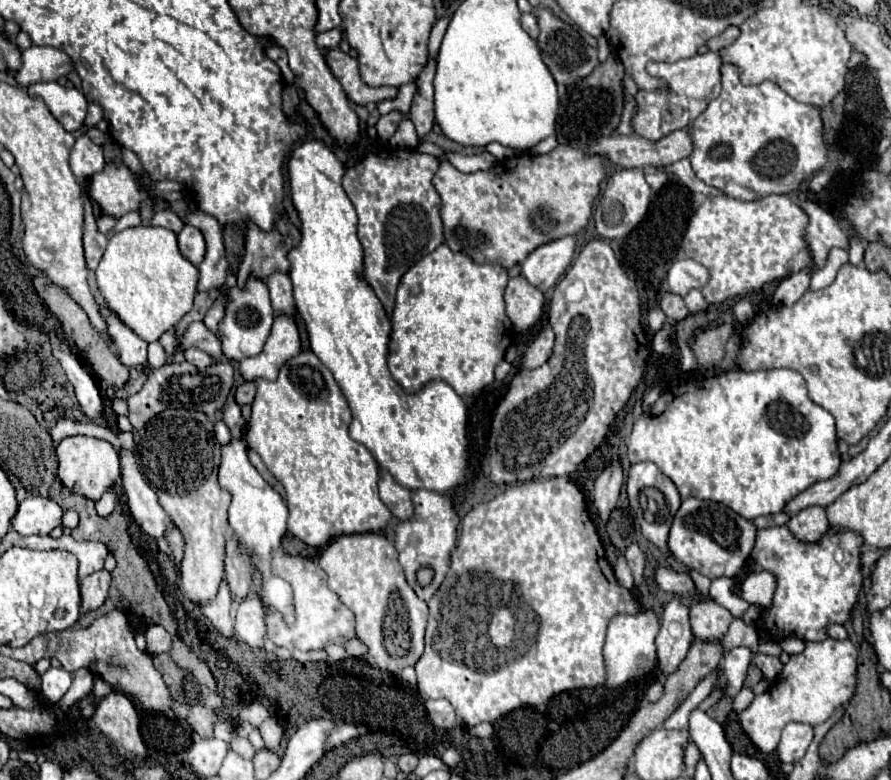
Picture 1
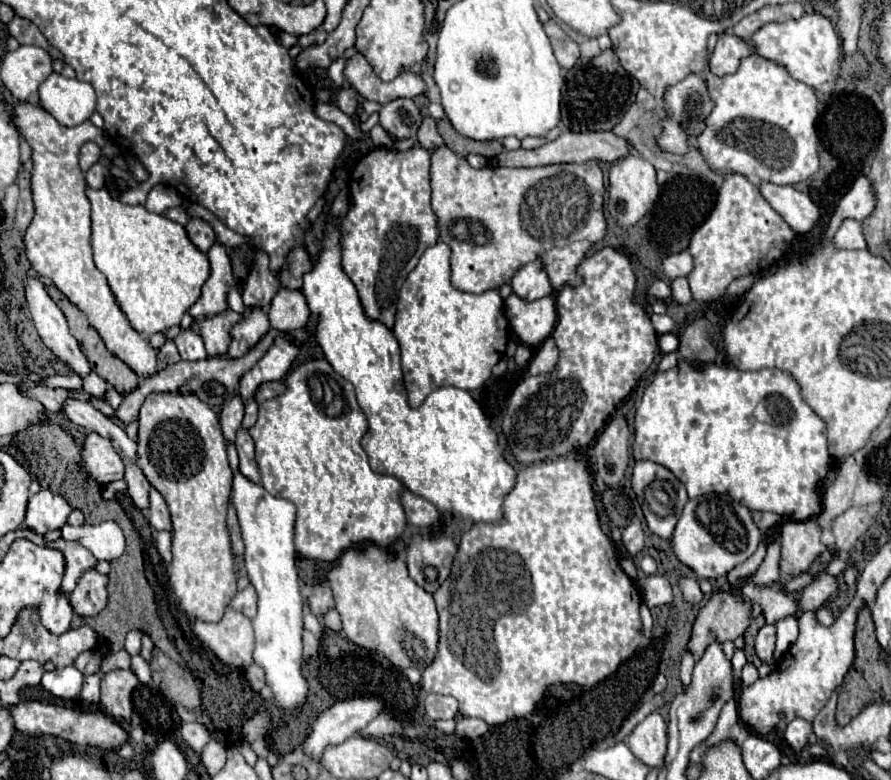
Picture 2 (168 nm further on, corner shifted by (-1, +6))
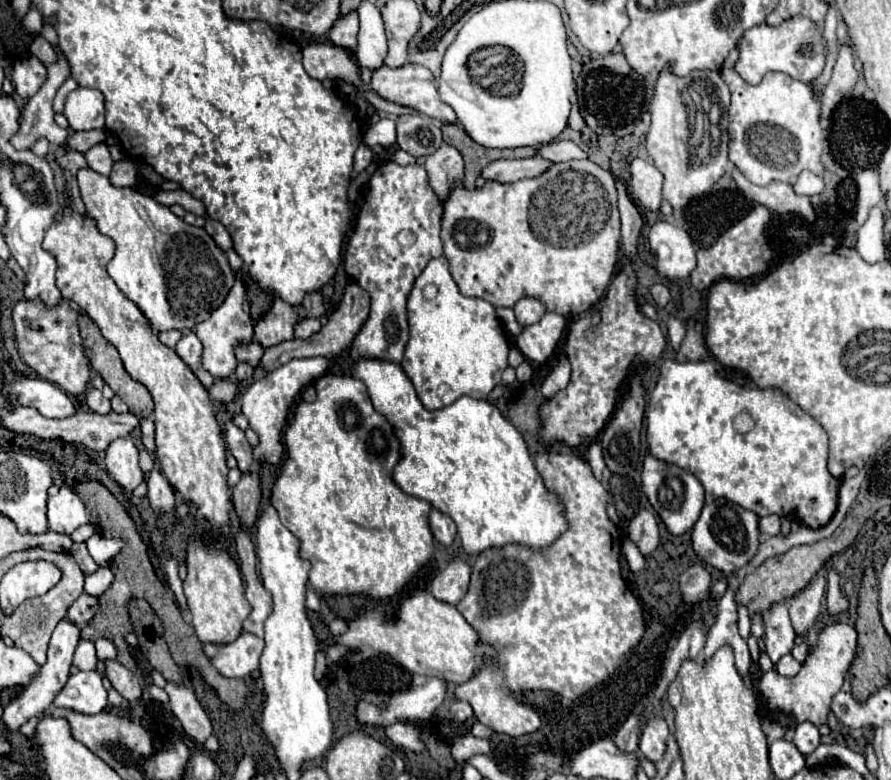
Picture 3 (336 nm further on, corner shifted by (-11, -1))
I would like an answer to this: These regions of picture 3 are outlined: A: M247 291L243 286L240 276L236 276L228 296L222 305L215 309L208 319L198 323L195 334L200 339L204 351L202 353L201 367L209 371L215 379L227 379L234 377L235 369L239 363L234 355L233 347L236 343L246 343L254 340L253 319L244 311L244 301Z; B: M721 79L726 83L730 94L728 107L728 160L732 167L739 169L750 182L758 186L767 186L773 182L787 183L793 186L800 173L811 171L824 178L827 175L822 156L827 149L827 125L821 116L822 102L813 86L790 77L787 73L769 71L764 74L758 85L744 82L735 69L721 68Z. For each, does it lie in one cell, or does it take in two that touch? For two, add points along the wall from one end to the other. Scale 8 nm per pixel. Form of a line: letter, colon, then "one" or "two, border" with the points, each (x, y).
A: one
B: one

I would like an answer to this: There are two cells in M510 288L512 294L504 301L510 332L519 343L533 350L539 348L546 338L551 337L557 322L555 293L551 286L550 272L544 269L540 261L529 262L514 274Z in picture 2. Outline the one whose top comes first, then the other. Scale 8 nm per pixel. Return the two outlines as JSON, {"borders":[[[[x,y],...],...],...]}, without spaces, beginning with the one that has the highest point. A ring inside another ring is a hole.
{"borders":[[[[540,261],[529,262],[518,270],[510,281],[510,288],[513,294],[527,301],[555,294],[551,286],[550,272],[544,269]]],[[[512,293],[504,301],[504,307],[510,332],[519,343],[534,350],[551,337],[557,322],[554,295],[527,301]]]]}

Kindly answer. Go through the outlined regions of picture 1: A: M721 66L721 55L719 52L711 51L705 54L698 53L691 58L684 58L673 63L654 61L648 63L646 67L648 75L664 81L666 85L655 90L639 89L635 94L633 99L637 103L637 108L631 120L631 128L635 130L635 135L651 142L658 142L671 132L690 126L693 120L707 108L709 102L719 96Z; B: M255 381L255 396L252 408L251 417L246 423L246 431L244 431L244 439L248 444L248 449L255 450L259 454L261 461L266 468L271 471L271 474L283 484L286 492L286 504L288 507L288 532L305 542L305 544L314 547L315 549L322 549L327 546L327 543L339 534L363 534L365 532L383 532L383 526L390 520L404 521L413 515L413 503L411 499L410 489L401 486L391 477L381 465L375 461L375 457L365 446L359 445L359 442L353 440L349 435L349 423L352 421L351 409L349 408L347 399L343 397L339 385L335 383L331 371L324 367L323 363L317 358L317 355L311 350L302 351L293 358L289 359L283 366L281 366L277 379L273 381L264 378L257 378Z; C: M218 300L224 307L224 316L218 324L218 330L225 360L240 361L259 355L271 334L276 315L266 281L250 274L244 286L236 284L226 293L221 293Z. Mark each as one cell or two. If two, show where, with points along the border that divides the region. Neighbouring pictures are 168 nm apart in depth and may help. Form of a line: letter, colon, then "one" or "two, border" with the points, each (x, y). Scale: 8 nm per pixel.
A: one
B: two, border (378, 465), (378, 498), (394, 519)
C: one

